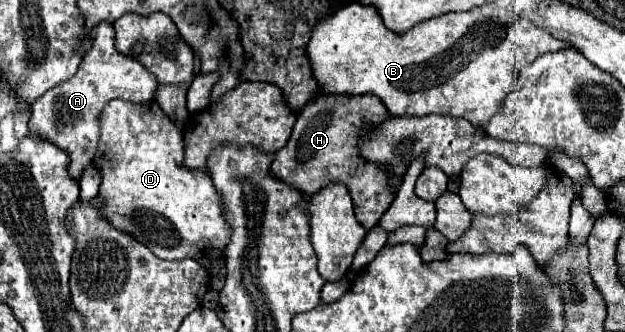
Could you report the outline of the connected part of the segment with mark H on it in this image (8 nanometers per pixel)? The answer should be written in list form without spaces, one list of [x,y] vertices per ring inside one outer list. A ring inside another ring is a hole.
[[[321,94],[315,102],[311,102],[301,114],[297,116],[297,122],[293,126],[289,142],[275,152],[275,160],[269,168],[271,176],[291,184],[295,190],[299,190],[303,196],[313,196],[319,188],[323,188],[329,180],[337,176],[343,184],[349,184],[349,192],[353,198],[353,208],[357,220],[371,230],[377,220],[385,214],[389,204],[393,202],[389,192],[389,176],[377,166],[357,156],[357,136],[361,126],[365,124],[377,124],[391,114],[383,106],[383,102],[377,96],[363,94],[363,96],[335,96],[335,94]]]

